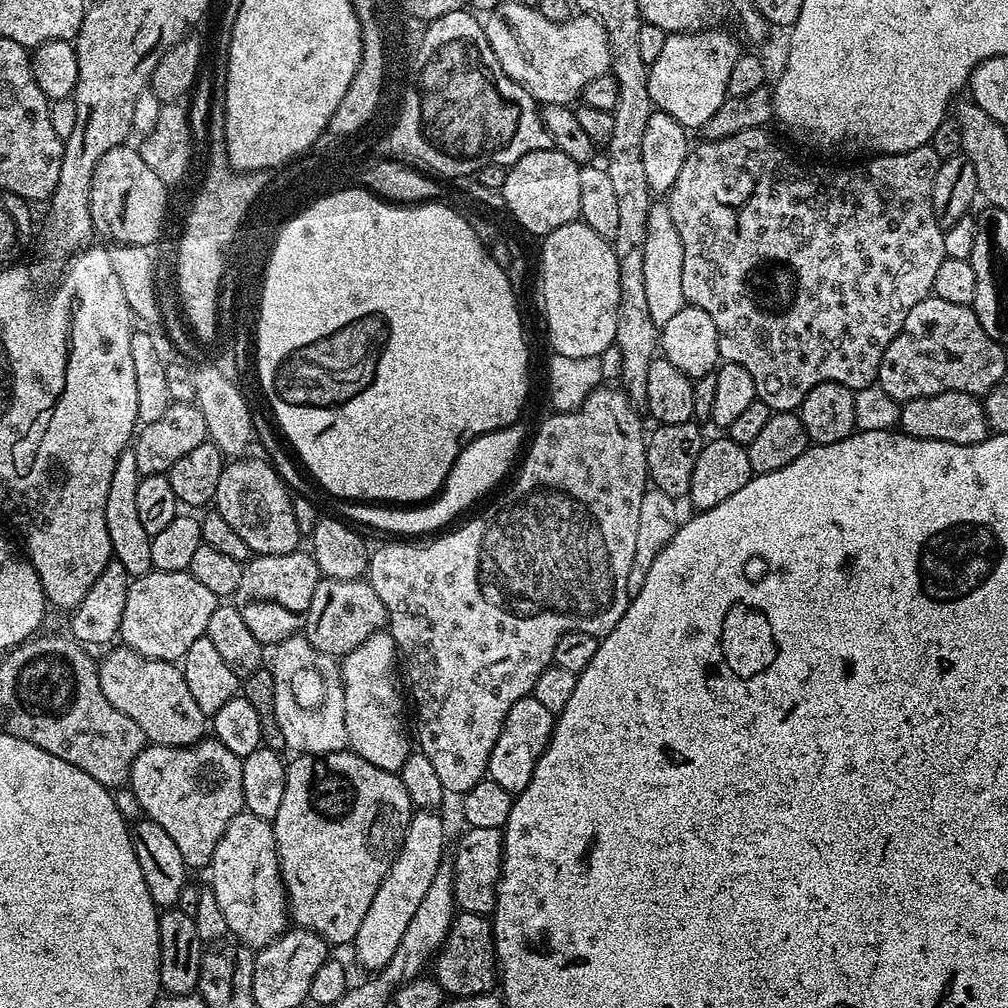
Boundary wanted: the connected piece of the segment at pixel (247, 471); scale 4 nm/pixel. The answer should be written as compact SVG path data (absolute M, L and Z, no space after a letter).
M236 458L225 463L222 478L218 478L215 511L220 512L226 523L242 537L249 553L273 556L297 551L301 547L302 533L294 519L293 493L267 459L248 459Z

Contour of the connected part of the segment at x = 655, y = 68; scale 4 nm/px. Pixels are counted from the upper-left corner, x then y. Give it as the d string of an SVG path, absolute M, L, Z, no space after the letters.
M724 30L674 32L666 38L662 54L648 70L648 89L653 109L668 112L689 130L703 129L728 96L728 79L734 62L742 55L740 44Z

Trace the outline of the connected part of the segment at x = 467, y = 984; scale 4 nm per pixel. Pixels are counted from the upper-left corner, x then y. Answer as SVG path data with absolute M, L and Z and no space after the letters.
M460 912L452 922L452 929L444 940L443 946L434 957L434 978L449 997L477 996L483 992L491 993L498 984L498 965L496 963L496 939L492 937L492 922L489 917Z

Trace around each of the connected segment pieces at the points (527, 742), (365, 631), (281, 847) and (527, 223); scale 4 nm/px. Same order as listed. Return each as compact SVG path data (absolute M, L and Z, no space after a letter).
M533 696L514 702L498 734L498 742L494 742L494 750L490 750L490 762L488 763L490 779L498 782L502 790L513 794L526 790L526 786L530 786L534 766L538 766L538 758L550 742L553 723L554 714L542 707Z
M322 578L318 586L314 586L314 598L310 598L310 610L304 619L302 634L310 642L310 646L314 646L314 650L322 650L328 656L343 658L350 654L350 650L362 646L362 642L370 638L370 634L381 631L387 623L386 606L382 606L382 598L374 594L374 586L370 586L367 579L329 580Z
M345 750L342 752L331 752L321 756L306 756L303 754L295 757L296 761L287 765L286 791L282 793L282 802L278 806L278 814L272 819L272 829L276 839L276 853L280 863L280 876L284 880L284 887L288 893L288 907L293 921L301 928L308 928L317 932L329 945L336 944L351 945L358 934L358 926L362 926L362 918L366 910L370 910L370 902L374 902L374 894L378 894L378 886L382 886L382 878L390 870L394 858L400 849L402 838L406 834L406 826L410 822L414 811L410 802L410 794L406 794L406 786L402 786L399 775L394 772L387 772L378 766L366 762L356 752Z
M555 146L546 150L534 150L527 152L518 162L514 162L505 174L505 184L502 189L504 204L508 212L529 232L532 236L543 238L549 236L558 226L566 226L573 223L579 217L580 207L578 206L579 187L578 174L581 165L575 164L566 154L562 154Z

